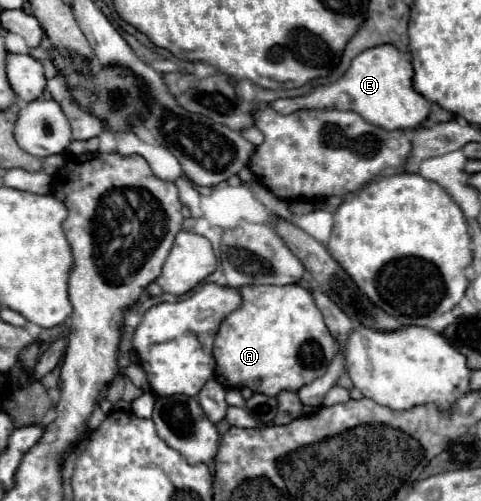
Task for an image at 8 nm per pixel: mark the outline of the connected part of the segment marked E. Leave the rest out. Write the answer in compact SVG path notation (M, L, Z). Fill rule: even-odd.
M379 45L373 49L367 49L359 53L349 71L335 83L323 85L313 89L305 97L295 99L275 99L269 103L271 109L277 113L295 113L297 109L351 109L363 115L369 123L375 123L377 127L383 127L387 131L409 131L423 125L423 121L429 117L431 103L413 89L413 67L411 63L401 63L401 53L393 45Z

